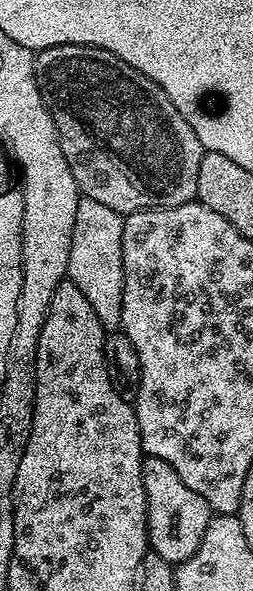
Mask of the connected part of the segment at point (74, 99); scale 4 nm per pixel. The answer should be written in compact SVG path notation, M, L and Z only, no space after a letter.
M57 44L38 51L35 59L35 78L39 81L39 90L47 101L48 108L51 109L51 115L61 140L61 152L65 152L65 160L69 160L69 168L77 180L82 197L97 200L98 203L105 204L106 207L122 216L138 210L180 206L186 202L196 201L197 174L201 172L201 160L205 153L203 145L201 140L197 140L197 132L193 132L193 128L185 120L185 116L181 116L181 112L177 112L173 100L169 100L167 93L153 79L137 72L137 68L125 64L125 60L121 60L113 52L85 44Z

